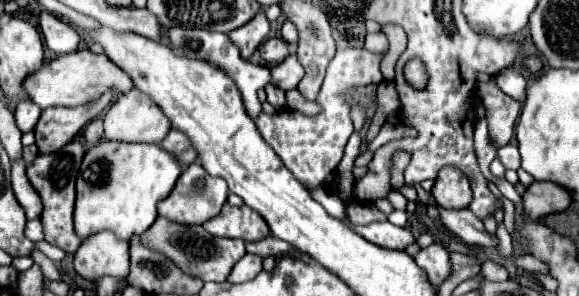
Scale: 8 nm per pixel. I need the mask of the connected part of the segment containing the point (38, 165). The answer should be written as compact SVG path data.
M73 140L67 146L63 146L61 152L41 152L29 166L27 166L27 178L33 184L33 188L39 192L43 200L43 230L45 240L53 246L59 246L65 252L77 252L79 244L83 242L73 228L73 206L75 206L75 178L81 166L81 158L85 154L85 148L81 142Z

